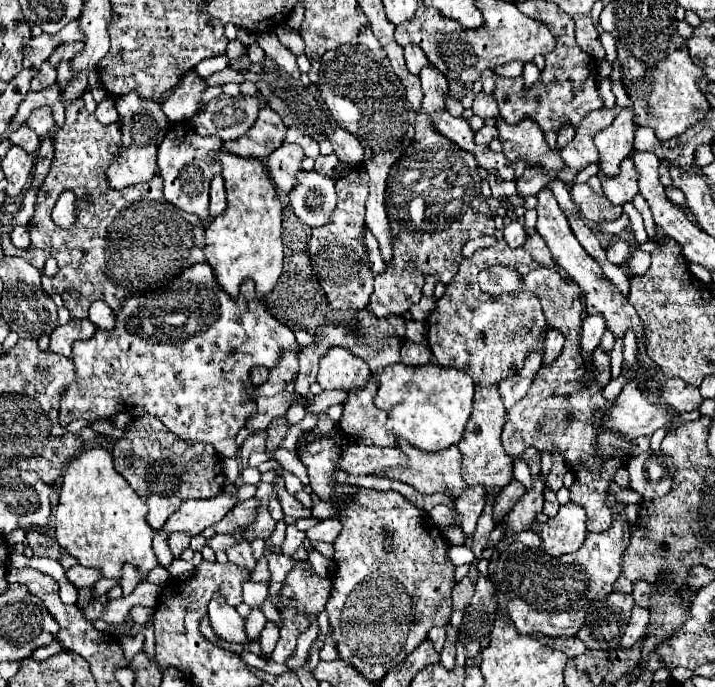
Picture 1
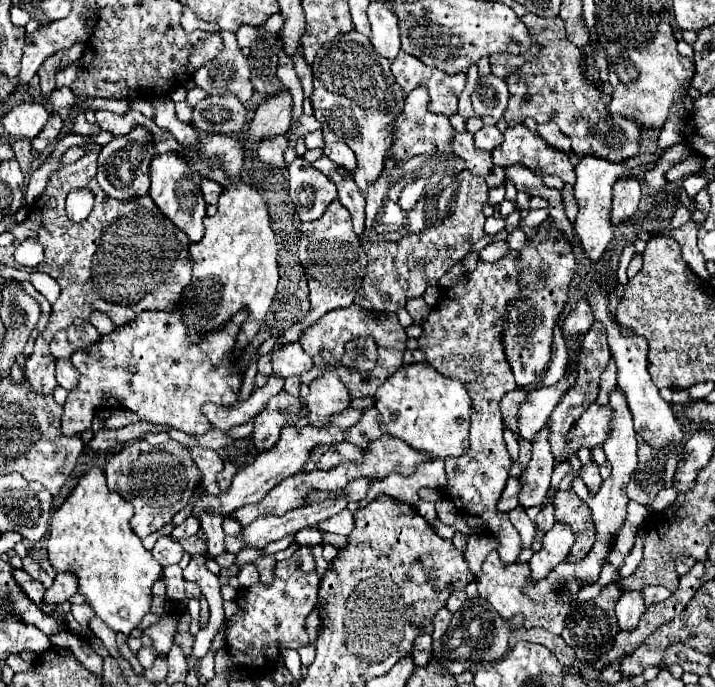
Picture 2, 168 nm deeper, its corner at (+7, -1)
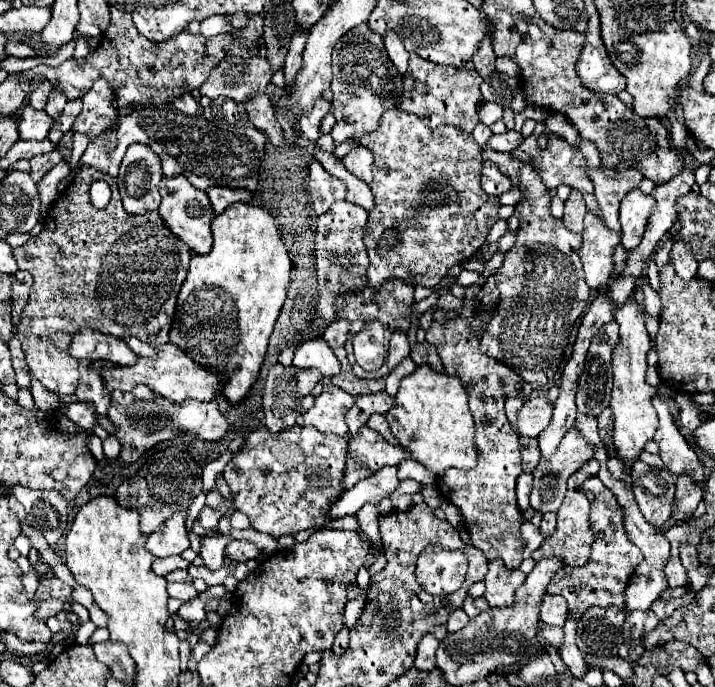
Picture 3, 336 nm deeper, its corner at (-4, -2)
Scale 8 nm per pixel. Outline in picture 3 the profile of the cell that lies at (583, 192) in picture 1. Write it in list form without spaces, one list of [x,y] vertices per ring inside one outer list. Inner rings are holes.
[[[571,191],[569,199],[565,201],[565,213],[563,213],[563,225],[567,225],[567,229],[581,233],[583,231],[583,217],[585,217],[587,209],[585,209],[585,201],[583,195],[579,191]]]

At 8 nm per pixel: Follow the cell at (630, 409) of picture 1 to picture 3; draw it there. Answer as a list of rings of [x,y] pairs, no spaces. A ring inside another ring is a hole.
[[[570,429],[563,437],[563,441],[559,443],[557,453],[547,457],[547,461],[543,461],[543,457],[541,457],[539,465],[533,469],[533,479],[535,479],[535,485],[533,485],[533,491],[531,491],[533,511],[539,511],[539,513],[553,511],[555,513],[563,503],[563,497],[565,497],[565,491],[567,491],[567,479],[579,467],[583,467],[589,459],[593,459],[593,449],[585,443],[585,439],[575,429]]]

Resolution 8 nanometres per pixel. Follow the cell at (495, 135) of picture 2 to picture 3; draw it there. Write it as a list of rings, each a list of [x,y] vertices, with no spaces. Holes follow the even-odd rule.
[[[505,131],[505,133],[501,133],[501,135],[493,135],[487,145],[489,145],[491,149],[495,149],[495,151],[511,153],[511,151],[515,151],[515,149],[519,147],[519,143],[523,143],[521,133],[517,133],[517,131]]]

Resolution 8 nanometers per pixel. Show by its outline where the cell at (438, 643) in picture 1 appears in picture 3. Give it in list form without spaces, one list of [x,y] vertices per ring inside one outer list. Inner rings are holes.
[[[425,635],[417,647],[415,657],[415,669],[419,671],[431,671],[435,667],[435,651],[439,647],[439,641],[433,635]]]

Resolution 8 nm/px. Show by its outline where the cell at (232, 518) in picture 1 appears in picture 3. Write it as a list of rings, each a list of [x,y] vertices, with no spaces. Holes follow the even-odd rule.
[[[363,425],[363,429],[359,429],[355,437],[349,437],[347,473],[343,485],[345,489],[351,489],[355,483],[377,473],[381,467],[399,465],[407,457],[409,453],[405,449],[385,443],[383,437],[379,437],[379,433]]]

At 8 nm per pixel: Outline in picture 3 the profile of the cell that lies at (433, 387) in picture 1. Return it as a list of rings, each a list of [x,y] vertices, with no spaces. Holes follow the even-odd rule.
[[[421,365],[401,381],[395,397],[397,405],[389,409],[385,417],[391,433],[399,439],[401,447],[411,453],[411,459],[419,461],[435,475],[441,475],[449,467],[475,467],[477,449],[473,445],[473,417],[467,405],[467,391],[457,377],[435,373],[429,365]]]

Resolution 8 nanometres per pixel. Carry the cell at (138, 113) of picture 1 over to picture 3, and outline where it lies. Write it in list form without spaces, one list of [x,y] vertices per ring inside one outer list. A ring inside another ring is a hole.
[[[131,145],[121,161],[119,191],[129,215],[145,215],[161,203],[159,181],[163,179],[159,157],[147,145]]]

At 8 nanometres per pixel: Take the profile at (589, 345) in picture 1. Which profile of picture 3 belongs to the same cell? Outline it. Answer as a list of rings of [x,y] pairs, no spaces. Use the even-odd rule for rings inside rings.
[[[537,395],[529,399],[519,411],[519,419],[517,419],[519,433],[527,437],[537,437],[549,425],[551,409],[553,405],[545,399],[545,395]]]

